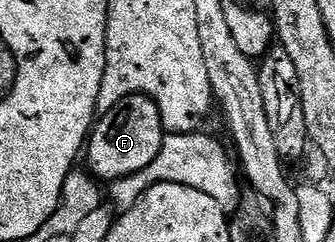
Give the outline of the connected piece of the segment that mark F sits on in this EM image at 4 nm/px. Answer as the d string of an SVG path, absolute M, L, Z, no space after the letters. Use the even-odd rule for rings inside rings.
M129 94L128 96L124 96L111 110L105 111L95 121L90 132L90 137L84 147L84 162L86 158L87 166L85 166L85 169L95 179L101 180L106 184L111 184L118 178L128 177L133 173L140 172L148 164L152 163L152 160L156 158L156 154L160 152L163 137L162 117L160 116L158 105L146 94Z

